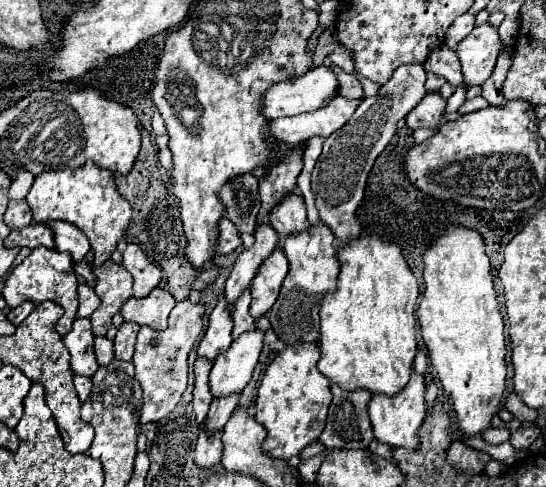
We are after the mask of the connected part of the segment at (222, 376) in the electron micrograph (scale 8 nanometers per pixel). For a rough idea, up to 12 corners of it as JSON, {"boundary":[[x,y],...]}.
{"boundary":[[264,331],[236,337],[210,371],[214,397],[240,393],[252,379]]}

